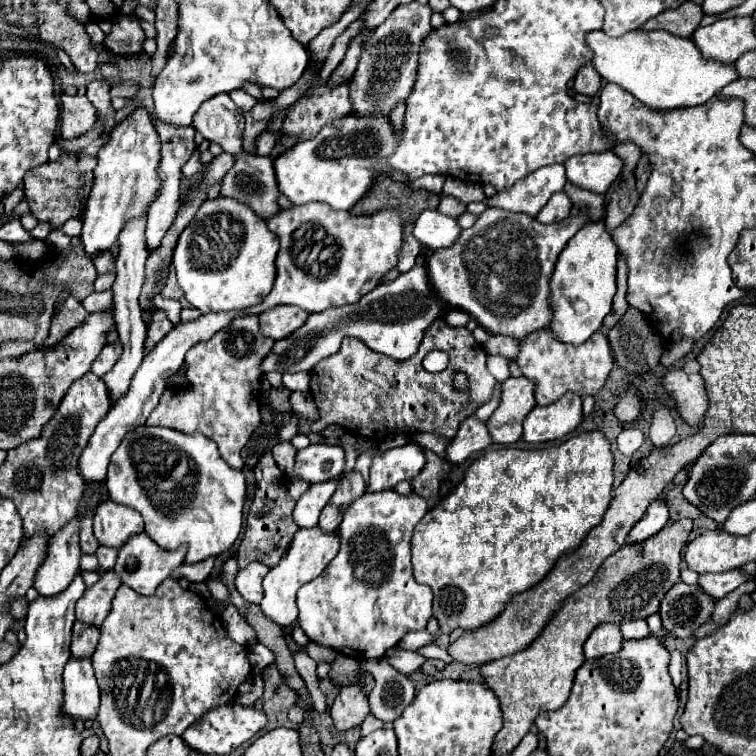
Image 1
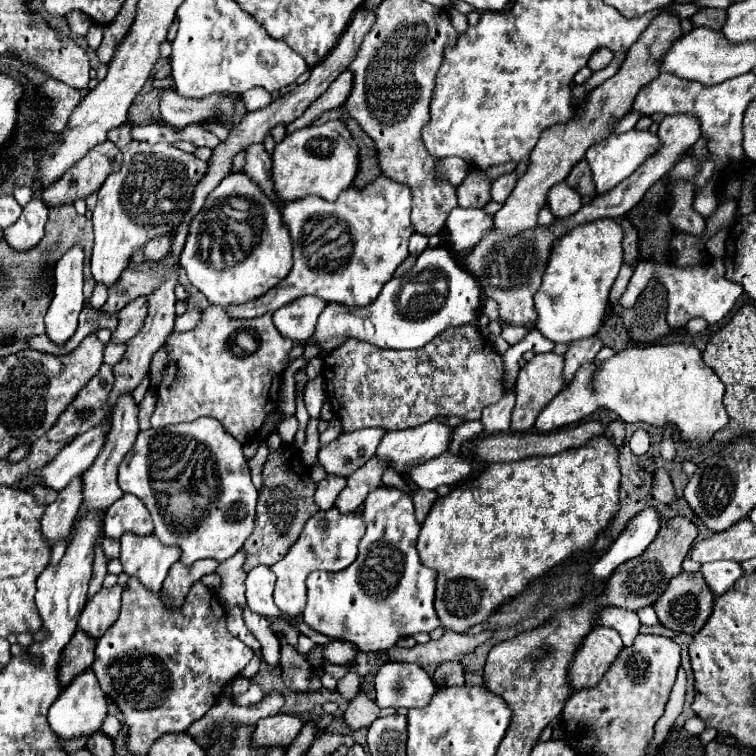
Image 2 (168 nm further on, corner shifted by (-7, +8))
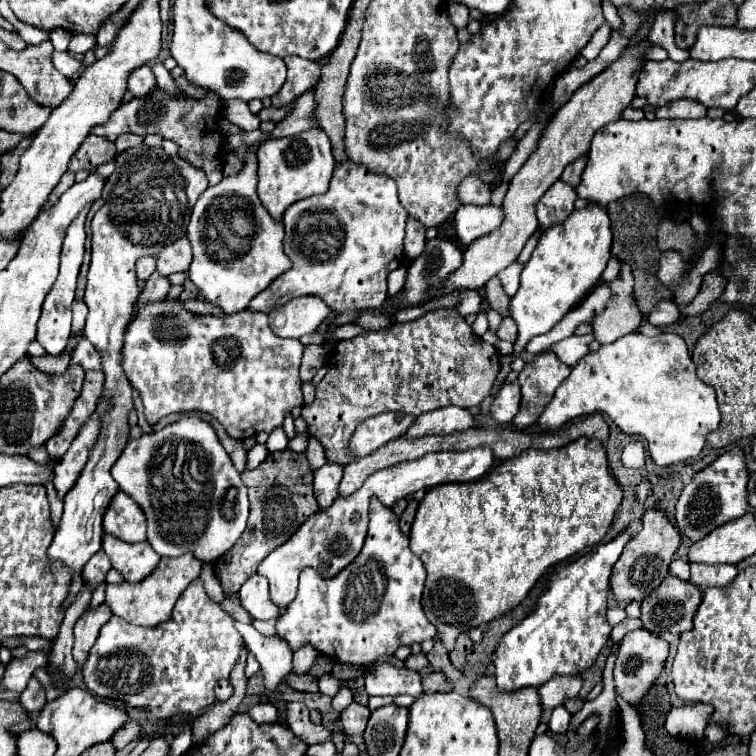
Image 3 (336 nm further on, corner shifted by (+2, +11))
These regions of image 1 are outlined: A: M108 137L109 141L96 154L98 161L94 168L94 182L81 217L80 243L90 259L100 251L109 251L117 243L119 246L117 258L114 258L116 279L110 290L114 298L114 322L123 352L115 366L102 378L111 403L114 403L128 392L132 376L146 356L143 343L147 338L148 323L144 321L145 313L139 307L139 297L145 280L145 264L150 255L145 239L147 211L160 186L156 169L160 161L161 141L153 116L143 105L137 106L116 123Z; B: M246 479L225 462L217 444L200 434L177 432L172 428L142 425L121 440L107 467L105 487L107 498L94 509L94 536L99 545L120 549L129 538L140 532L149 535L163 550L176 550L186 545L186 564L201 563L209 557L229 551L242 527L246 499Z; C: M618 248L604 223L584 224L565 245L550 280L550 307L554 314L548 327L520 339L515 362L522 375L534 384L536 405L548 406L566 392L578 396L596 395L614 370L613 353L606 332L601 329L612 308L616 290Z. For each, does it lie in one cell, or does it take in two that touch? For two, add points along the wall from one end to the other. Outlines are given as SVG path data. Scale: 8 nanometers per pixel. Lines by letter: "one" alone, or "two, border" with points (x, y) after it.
A: two, border (146, 212), (129, 218), (123, 224), (118, 233), (118, 242)
B: two, border (107, 497), (117, 503), (132, 507), (141, 516), (144, 530)
C: two, border (548, 326), (559, 340), (572, 344), (583, 343), (597, 329), (600, 329)

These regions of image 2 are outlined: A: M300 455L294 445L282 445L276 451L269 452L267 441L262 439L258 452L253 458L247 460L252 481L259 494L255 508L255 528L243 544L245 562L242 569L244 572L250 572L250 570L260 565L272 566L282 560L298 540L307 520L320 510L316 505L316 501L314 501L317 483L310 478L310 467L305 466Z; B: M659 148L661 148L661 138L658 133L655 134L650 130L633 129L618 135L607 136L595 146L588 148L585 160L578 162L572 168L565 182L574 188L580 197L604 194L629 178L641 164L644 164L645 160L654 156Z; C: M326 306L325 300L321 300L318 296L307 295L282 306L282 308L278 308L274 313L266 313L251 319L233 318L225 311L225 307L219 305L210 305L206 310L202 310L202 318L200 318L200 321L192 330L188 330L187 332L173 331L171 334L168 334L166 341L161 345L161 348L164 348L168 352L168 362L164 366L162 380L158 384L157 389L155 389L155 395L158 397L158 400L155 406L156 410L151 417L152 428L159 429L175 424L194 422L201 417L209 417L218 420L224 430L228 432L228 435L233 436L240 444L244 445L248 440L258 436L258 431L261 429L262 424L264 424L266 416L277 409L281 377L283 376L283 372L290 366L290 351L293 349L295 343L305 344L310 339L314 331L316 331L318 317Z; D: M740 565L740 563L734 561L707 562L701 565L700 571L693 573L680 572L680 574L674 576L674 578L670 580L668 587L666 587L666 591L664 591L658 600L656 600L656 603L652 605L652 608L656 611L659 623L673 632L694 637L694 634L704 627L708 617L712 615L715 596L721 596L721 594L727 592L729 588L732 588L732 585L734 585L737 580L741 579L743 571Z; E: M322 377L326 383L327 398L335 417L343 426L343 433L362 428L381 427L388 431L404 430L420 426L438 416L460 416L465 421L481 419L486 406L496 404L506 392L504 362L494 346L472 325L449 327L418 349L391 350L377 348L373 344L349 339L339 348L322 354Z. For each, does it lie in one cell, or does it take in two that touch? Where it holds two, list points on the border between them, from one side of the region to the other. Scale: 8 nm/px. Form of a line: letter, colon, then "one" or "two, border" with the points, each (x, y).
A: two, border (269, 452), (261, 469), (262, 484), (259, 490)
B: two, border (585, 160), (591, 171), (597, 193)
C: two, border (273, 313), (272, 323), (282, 335), (288, 337), (294, 343)
D: two, border (698, 571), (702, 574), (707, 587), (715, 595)
E: one

